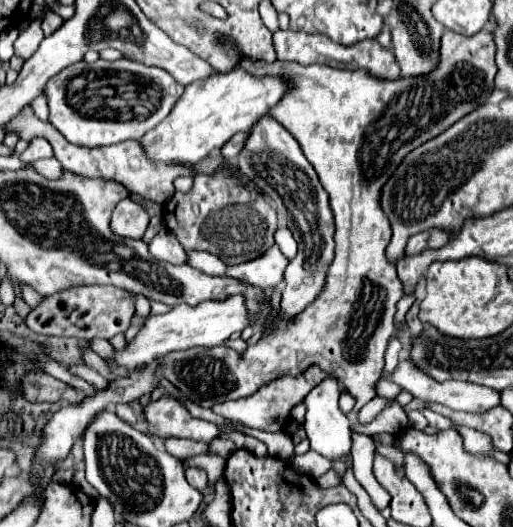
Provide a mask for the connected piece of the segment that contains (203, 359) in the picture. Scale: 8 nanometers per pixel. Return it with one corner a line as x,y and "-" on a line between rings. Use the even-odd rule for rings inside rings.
445,31
441,37
437,69
433,73
425,73
425,77
399,77
399,81
381,81
379,77
373,77
369,71
363,69
349,71
333,69
327,65
303,67
297,63
263,63
243,59
239,67
251,69
255,75
271,73
287,75
291,79
291,91
271,109
271,117
297,139
303,155
317,171
323,189
329,193
329,205
333,209
337,227
335,259
329,267
327,283
321,295
293,321
289,321
285,327
277,327
269,335
263,335
259,343
247,347
245,353
237,353
223,345
213,349
185,349
179,353
157,357
157,369
161,369
161,375
169,379
189,401
195,401
201,407
211,407
215,403
249,397
263,383
285,375
297,377
311,365
319,365
327,373
335,375
349,389
349,393
357,401
355,411
359,411
365,403
377,397
377,383
381,381
383,371
383,355
387,349
387,341
393,335
397,301
403,297
403,287
395,273
395,265
391,265
385,255
391,239
391,227
379,205
381,187
407,153
411,153
425,141
441,135
457,119
465,117
465,113
471,113
479,105
487,103
491,91
495,89
493,79
497,73
493,35
489,31
479,31
473,37
463,37
453,31

